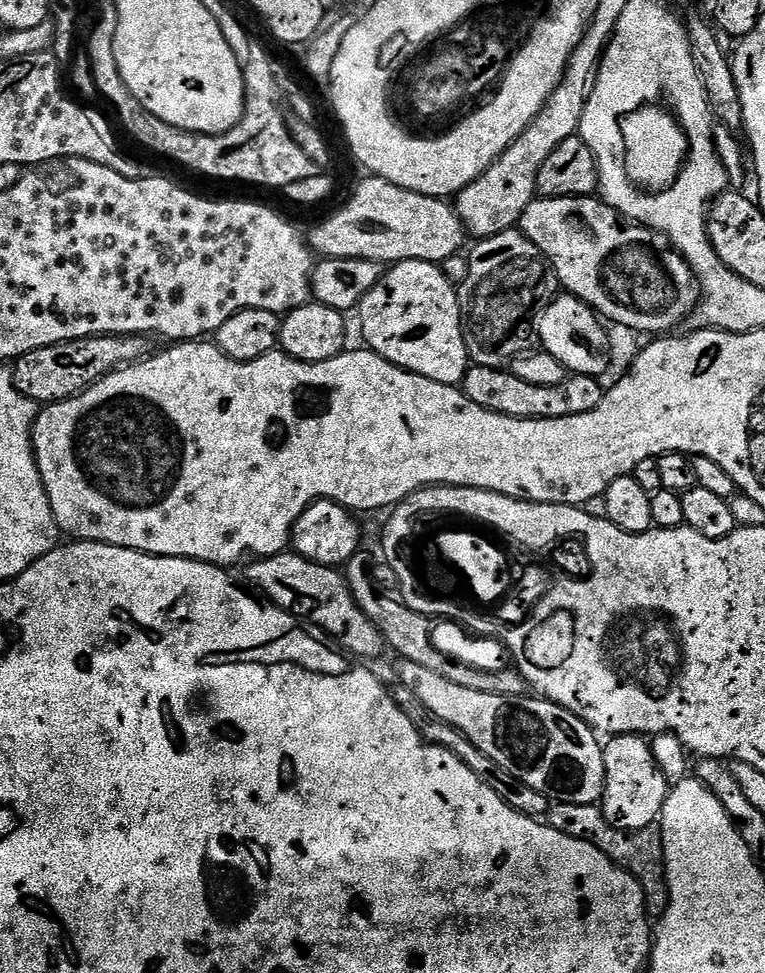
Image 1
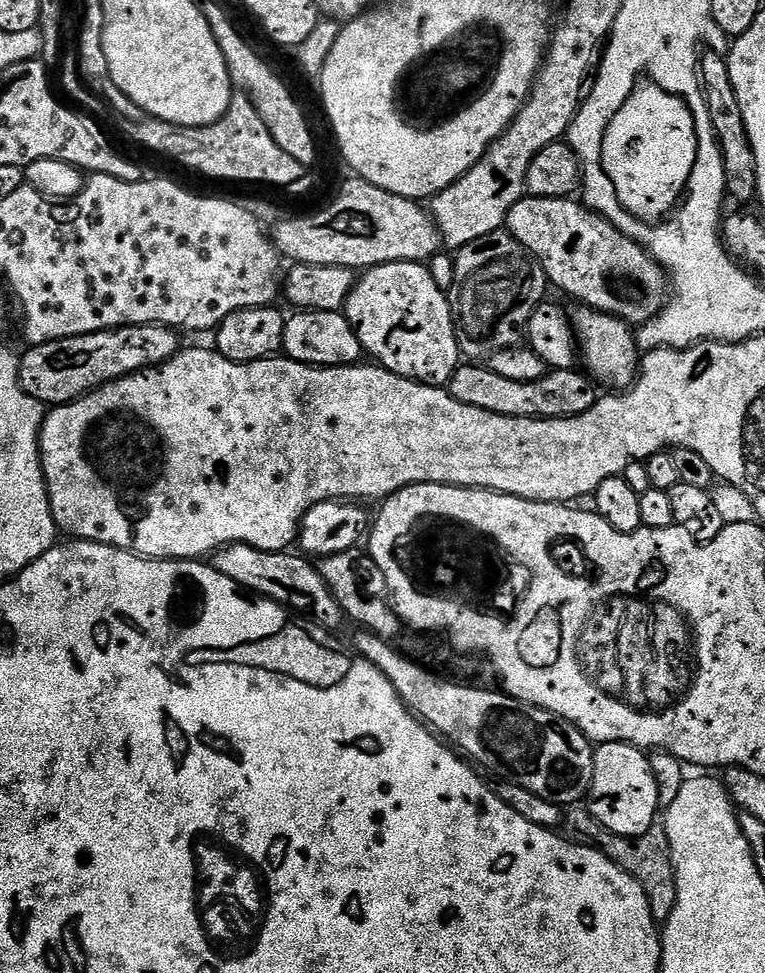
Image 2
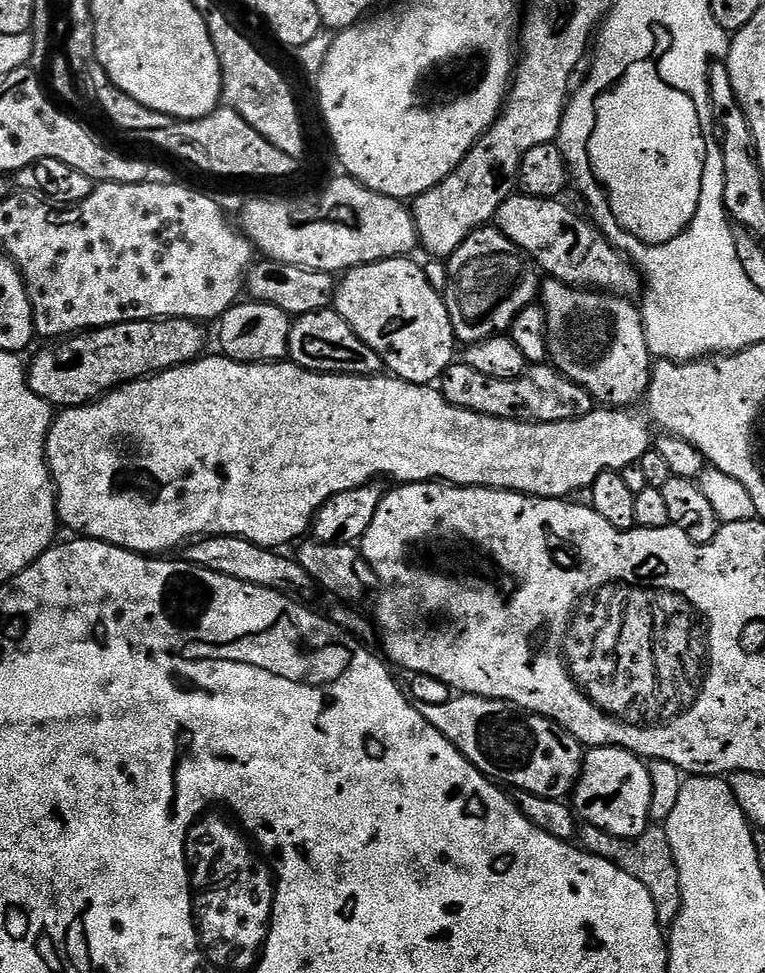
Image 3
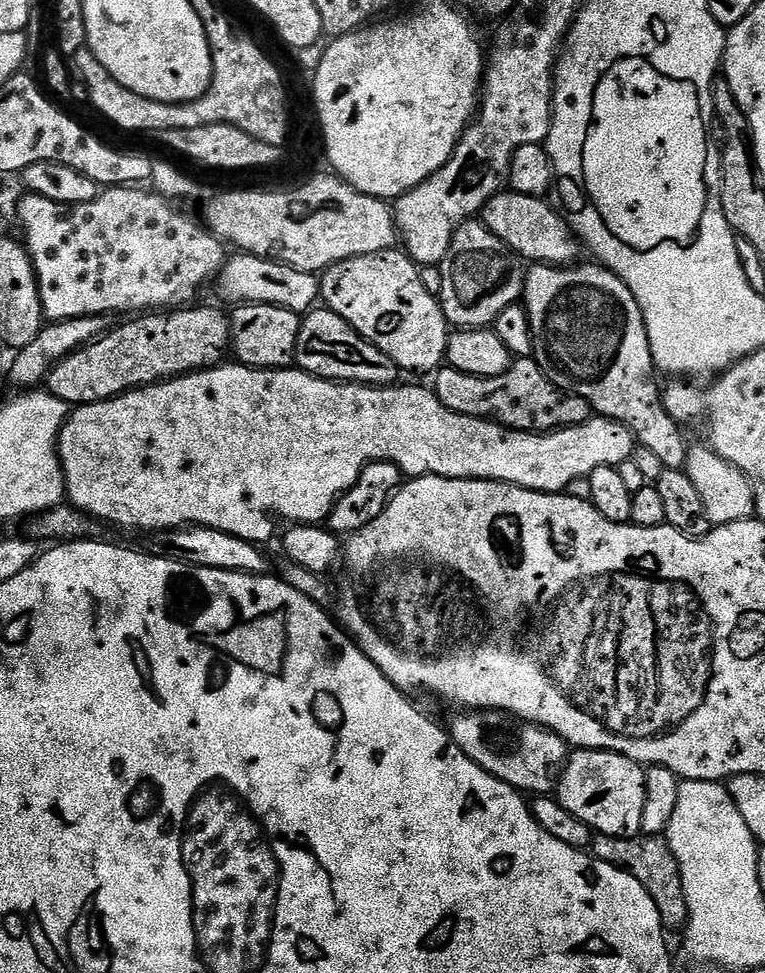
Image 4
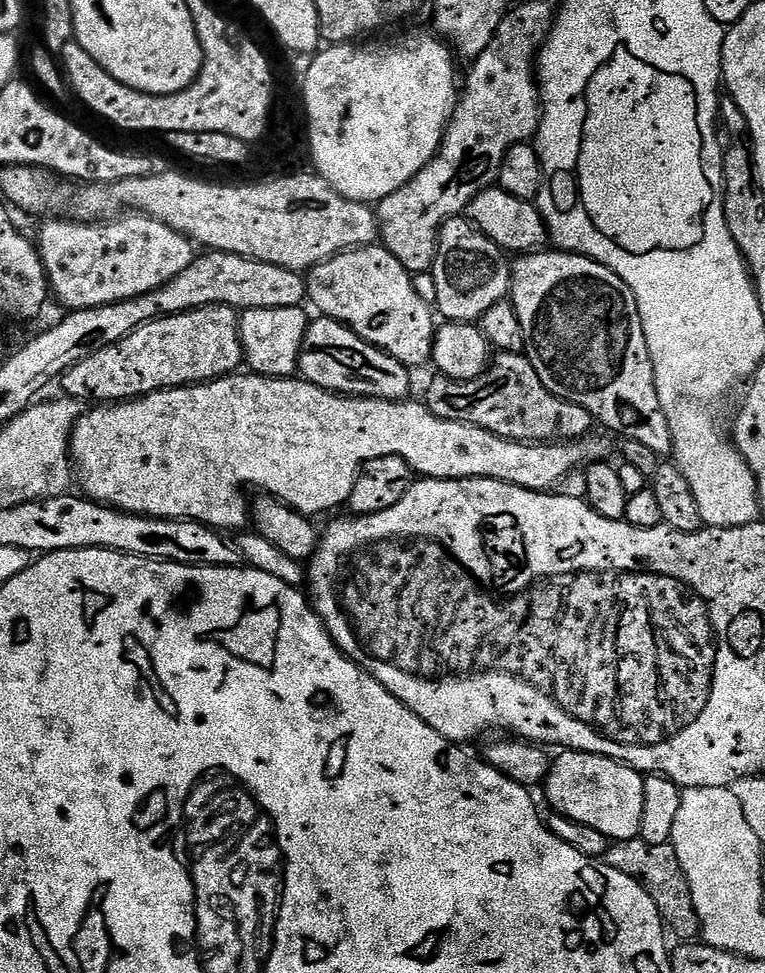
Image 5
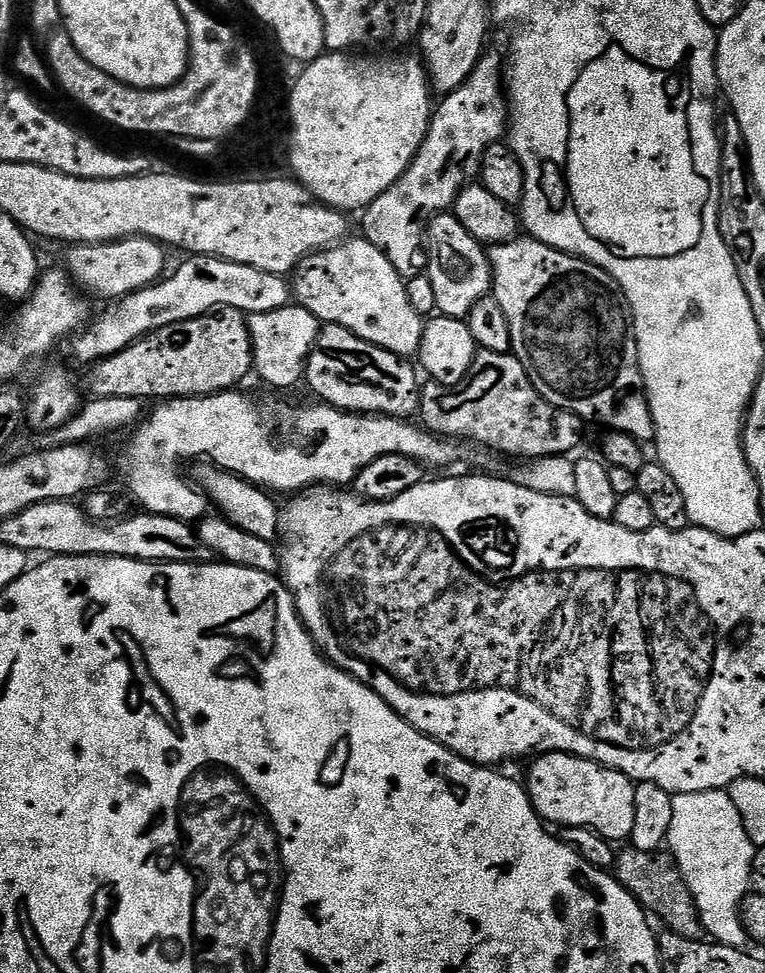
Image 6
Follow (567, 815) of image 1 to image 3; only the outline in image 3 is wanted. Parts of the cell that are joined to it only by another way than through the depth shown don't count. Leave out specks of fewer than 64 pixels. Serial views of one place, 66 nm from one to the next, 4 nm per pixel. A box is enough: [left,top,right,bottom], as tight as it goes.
[578,824,682,926]

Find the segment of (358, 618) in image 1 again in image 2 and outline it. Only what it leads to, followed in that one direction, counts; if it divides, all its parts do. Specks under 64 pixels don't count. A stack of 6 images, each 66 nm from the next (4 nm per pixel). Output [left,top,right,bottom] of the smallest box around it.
[210,544,346,630]

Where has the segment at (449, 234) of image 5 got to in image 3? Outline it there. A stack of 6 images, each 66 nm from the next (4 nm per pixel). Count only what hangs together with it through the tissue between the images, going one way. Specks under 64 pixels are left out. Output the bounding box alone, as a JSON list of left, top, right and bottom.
[442,226,541,346]

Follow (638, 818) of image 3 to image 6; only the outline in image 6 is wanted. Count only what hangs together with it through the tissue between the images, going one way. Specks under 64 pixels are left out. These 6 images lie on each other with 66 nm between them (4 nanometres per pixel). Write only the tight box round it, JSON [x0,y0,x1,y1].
[526,752,636,842]

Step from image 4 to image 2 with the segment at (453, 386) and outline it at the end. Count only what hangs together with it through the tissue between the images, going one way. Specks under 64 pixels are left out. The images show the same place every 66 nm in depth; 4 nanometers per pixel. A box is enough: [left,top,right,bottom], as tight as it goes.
[446,363,598,420]

